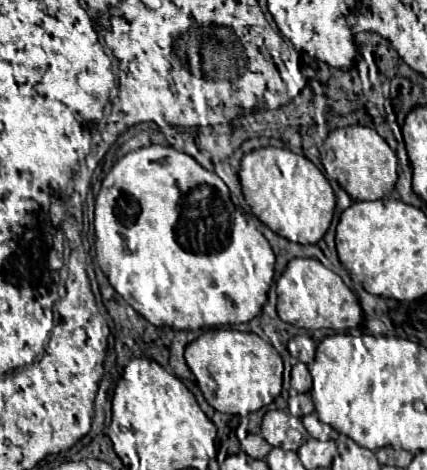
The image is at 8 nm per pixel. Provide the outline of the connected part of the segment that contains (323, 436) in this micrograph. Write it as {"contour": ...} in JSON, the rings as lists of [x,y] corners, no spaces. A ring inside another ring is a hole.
{"contour":[[[315,412],[303,416],[303,424],[305,424],[311,438],[317,438],[317,440],[329,440],[331,438],[331,428],[327,424],[323,424]]]}

